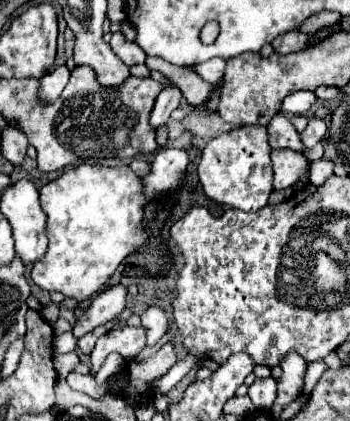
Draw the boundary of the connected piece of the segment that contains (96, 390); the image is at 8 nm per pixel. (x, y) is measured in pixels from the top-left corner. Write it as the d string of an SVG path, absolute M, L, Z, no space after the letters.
M70 373L66 377L66 383L72 387L72 389L78 389L90 397L104 397L108 393L108 385L96 385L94 381L94 375L80 375L80 373Z

